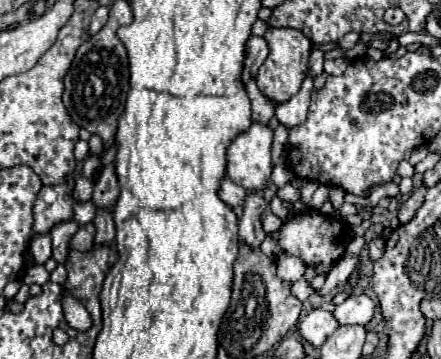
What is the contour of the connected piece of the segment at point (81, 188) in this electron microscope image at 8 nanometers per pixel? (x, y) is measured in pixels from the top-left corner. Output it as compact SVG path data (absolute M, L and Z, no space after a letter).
M80 176L74 184L74 198L76 198L76 202L86 202L86 200L90 200L90 196L92 196L92 182L88 178Z

